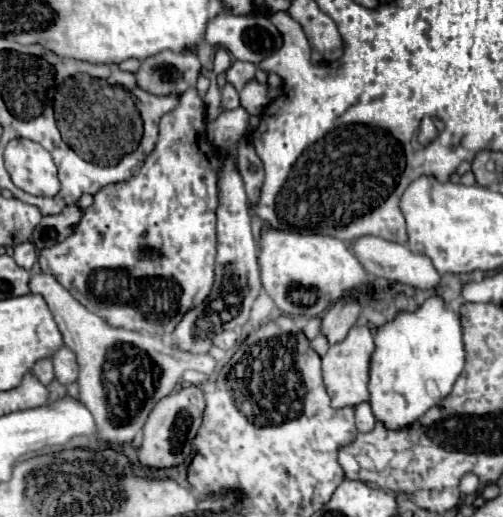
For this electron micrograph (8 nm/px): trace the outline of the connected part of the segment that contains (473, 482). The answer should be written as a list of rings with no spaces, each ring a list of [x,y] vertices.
[[[465,474],[461,480],[461,492],[463,494],[477,494],[481,488],[481,482],[475,474]]]

